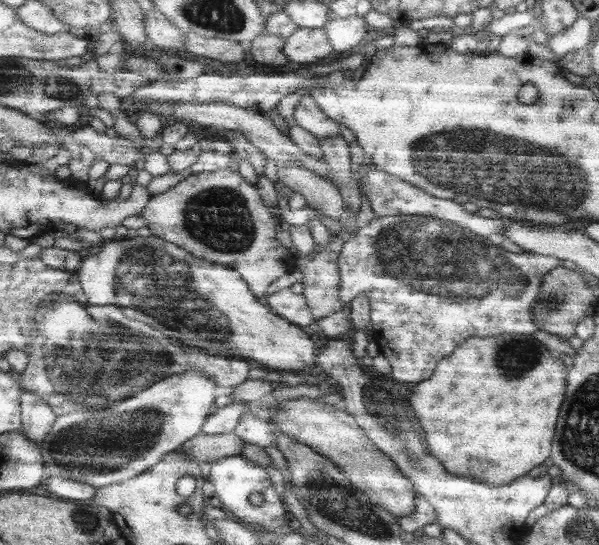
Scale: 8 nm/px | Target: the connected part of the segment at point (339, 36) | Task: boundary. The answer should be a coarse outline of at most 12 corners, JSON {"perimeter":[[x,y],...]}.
{"perimeter":[[364,17],[332,19],[323,26],[330,44],[344,55],[361,50],[374,35]]}

